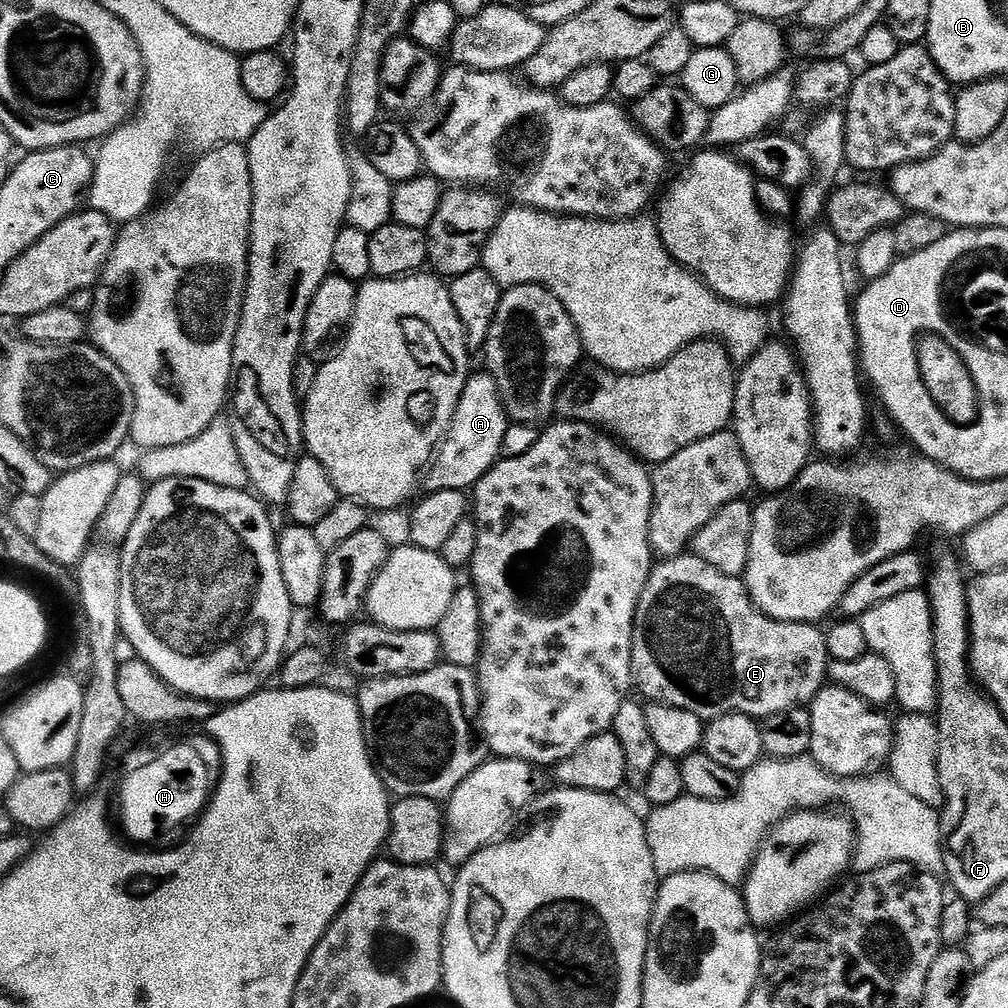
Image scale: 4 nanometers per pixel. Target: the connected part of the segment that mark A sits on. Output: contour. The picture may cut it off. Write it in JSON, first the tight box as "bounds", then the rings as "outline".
{"bounds":[426,370,510,492],"outline":[[[487,370],[473,371],[469,375],[462,398],[458,402],[456,417],[452,420],[450,435],[441,443],[426,472],[428,492],[438,490],[475,489],[477,482],[501,459],[504,439],[508,436],[510,417],[500,397],[498,382]]]}

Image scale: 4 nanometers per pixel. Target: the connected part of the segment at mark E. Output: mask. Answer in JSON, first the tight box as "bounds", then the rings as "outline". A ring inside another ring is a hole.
{"bounds":[632,554,829,722],"outline":[[[685,554],[661,559],[653,567],[650,578],[642,590],[642,598],[636,611],[636,629],[632,643],[632,675],[635,687],[638,692],[640,688],[641,694],[639,693],[639,695],[645,701],[654,704],[669,704],[675,708],[690,710],[690,714],[698,714],[698,718],[705,722],[717,720],[726,714],[742,714],[752,717],[757,722],[765,722],[771,716],[782,715],[783,712],[792,711],[795,708],[807,709],[811,705],[812,699],[826,686],[829,663],[828,638],[823,627],[820,629],[820,626],[815,623],[782,622],[765,616],[752,600],[752,596],[748,592],[748,585],[741,577],[722,574],[722,570],[714,570],[714,566],[710,566],[710,562],[702,562],[702,558],[697,556]]]}

